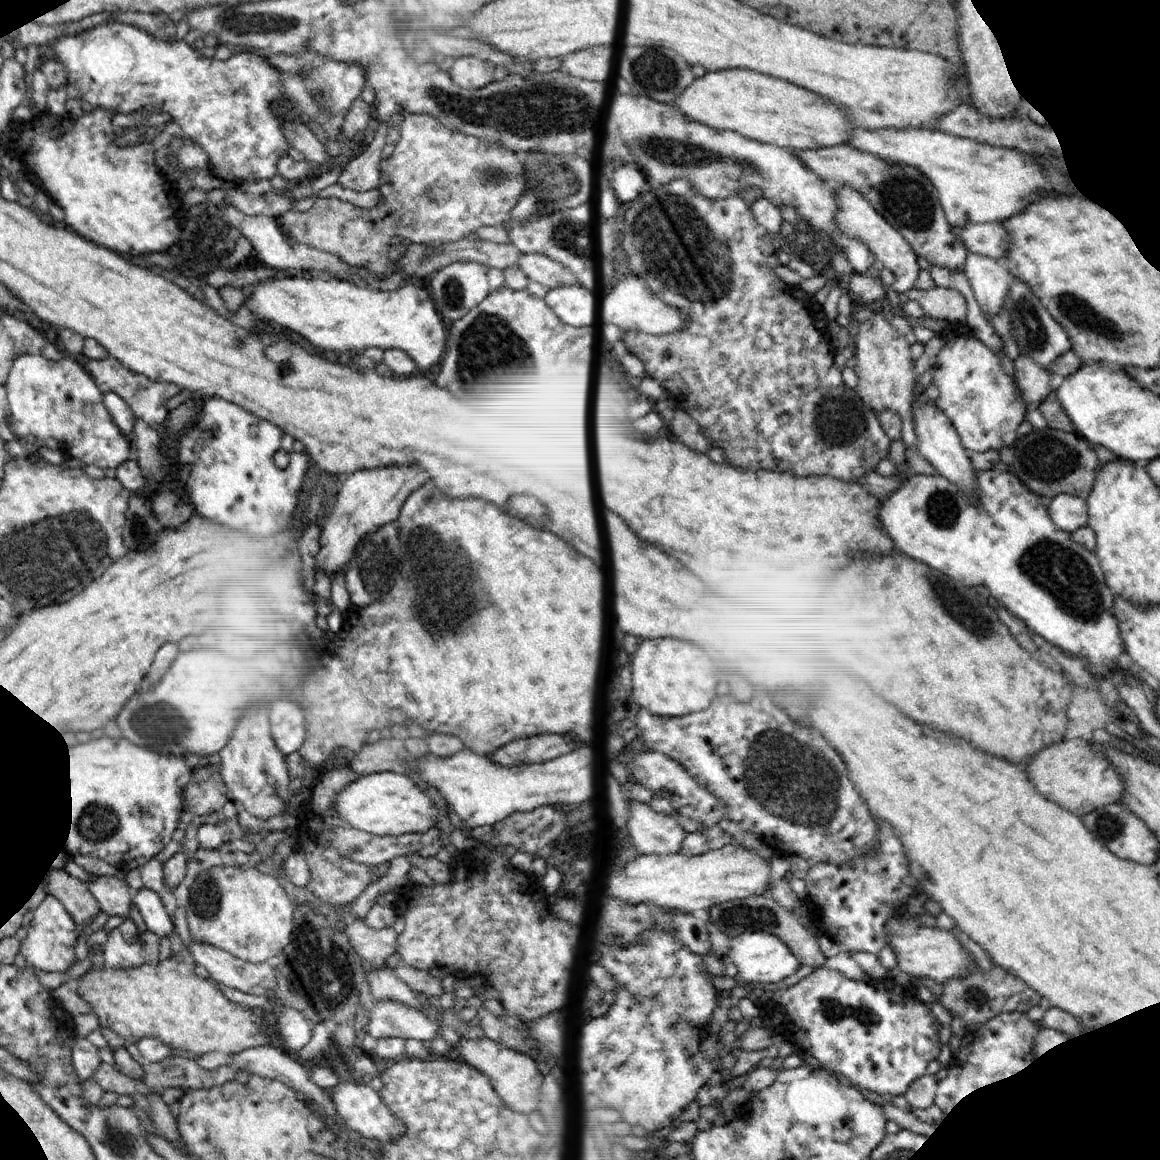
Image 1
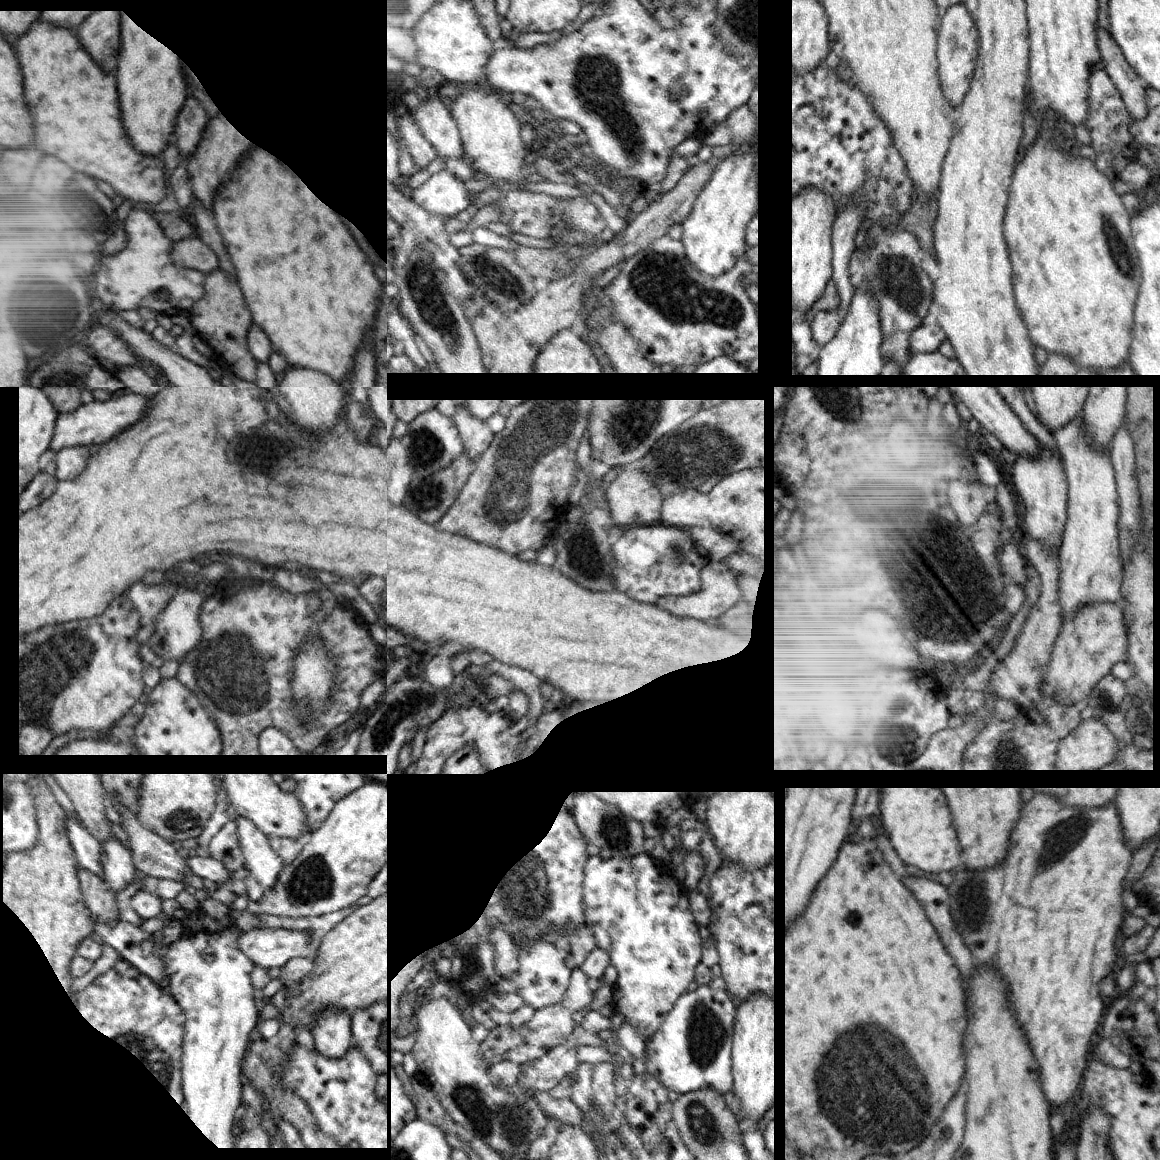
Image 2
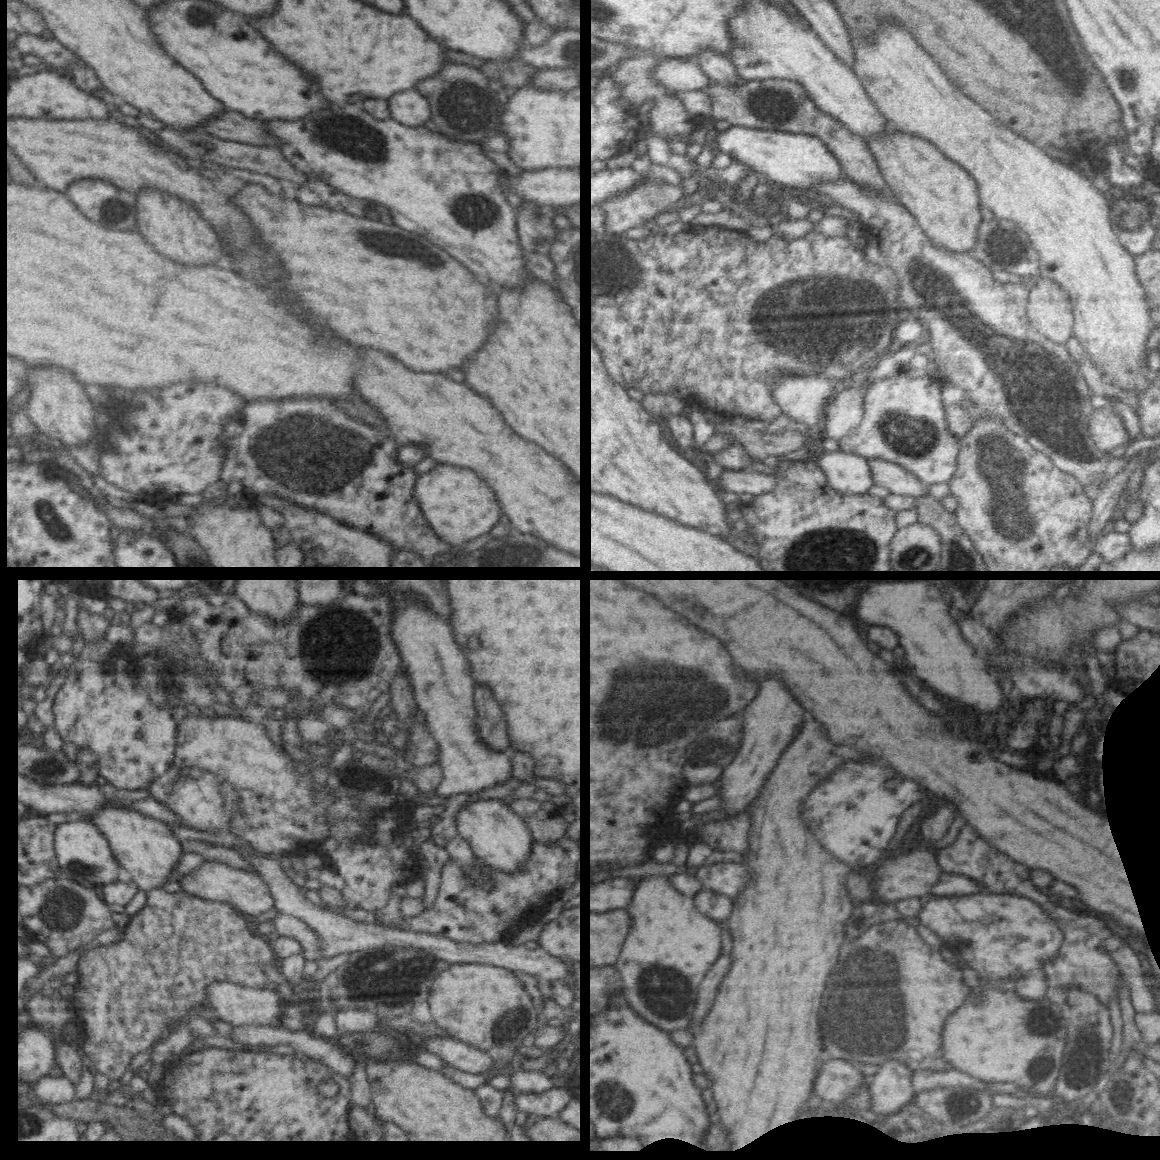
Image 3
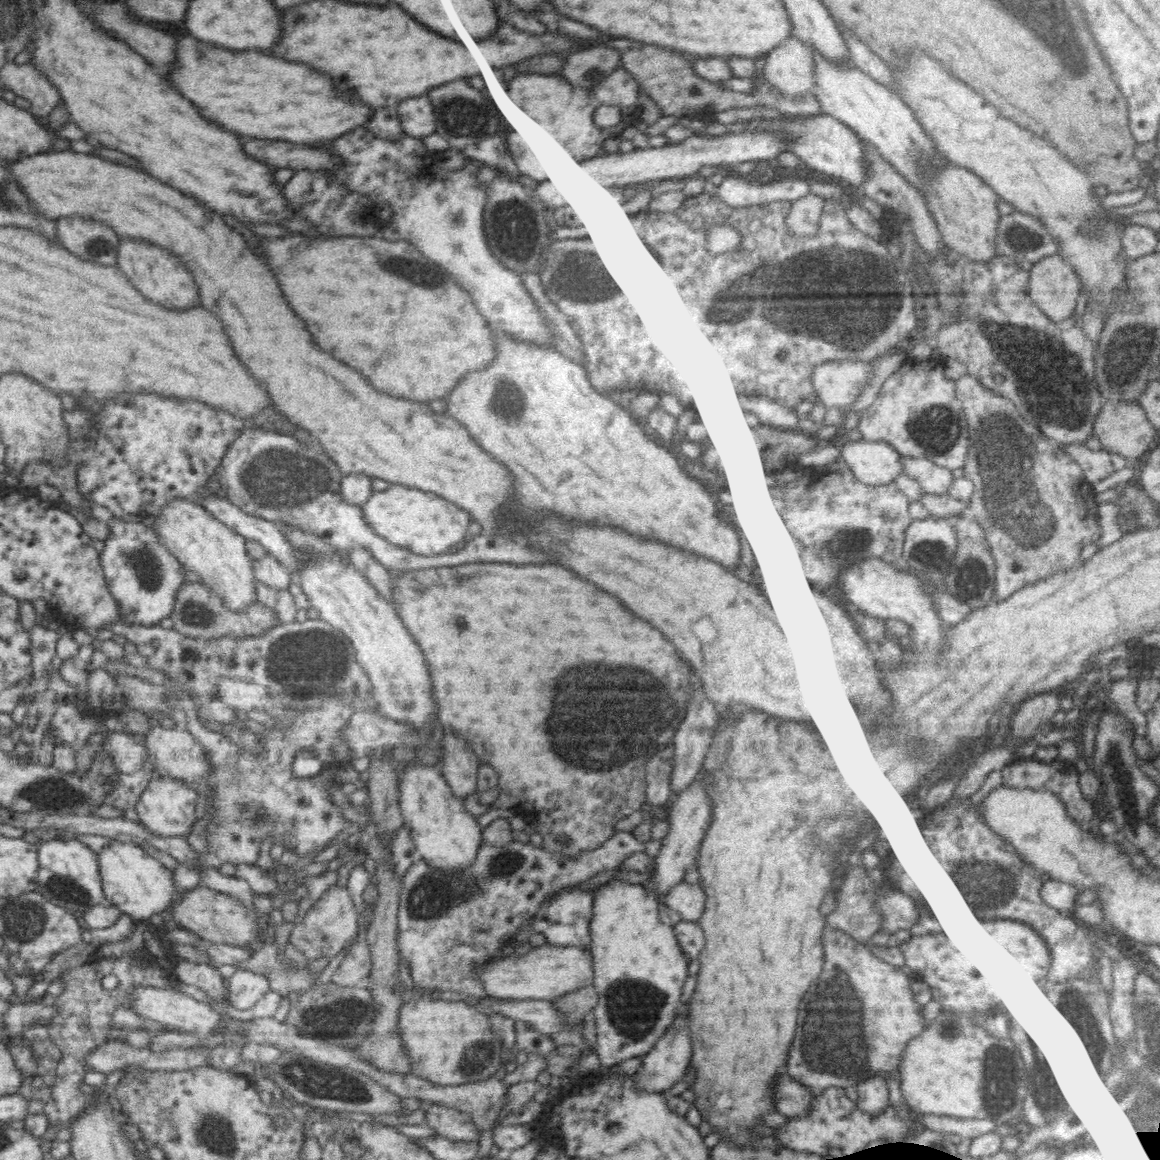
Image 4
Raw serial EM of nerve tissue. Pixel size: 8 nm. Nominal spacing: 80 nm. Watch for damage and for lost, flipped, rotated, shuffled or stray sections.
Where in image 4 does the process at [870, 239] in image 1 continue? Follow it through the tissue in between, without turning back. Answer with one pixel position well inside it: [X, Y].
[828, 145]

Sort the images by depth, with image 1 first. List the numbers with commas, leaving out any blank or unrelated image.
1, 3, 4, 2

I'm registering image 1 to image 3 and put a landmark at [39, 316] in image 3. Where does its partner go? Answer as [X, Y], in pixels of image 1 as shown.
[1046, 935]

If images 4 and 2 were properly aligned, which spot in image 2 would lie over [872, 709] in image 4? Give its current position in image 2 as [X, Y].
[303, 468]

